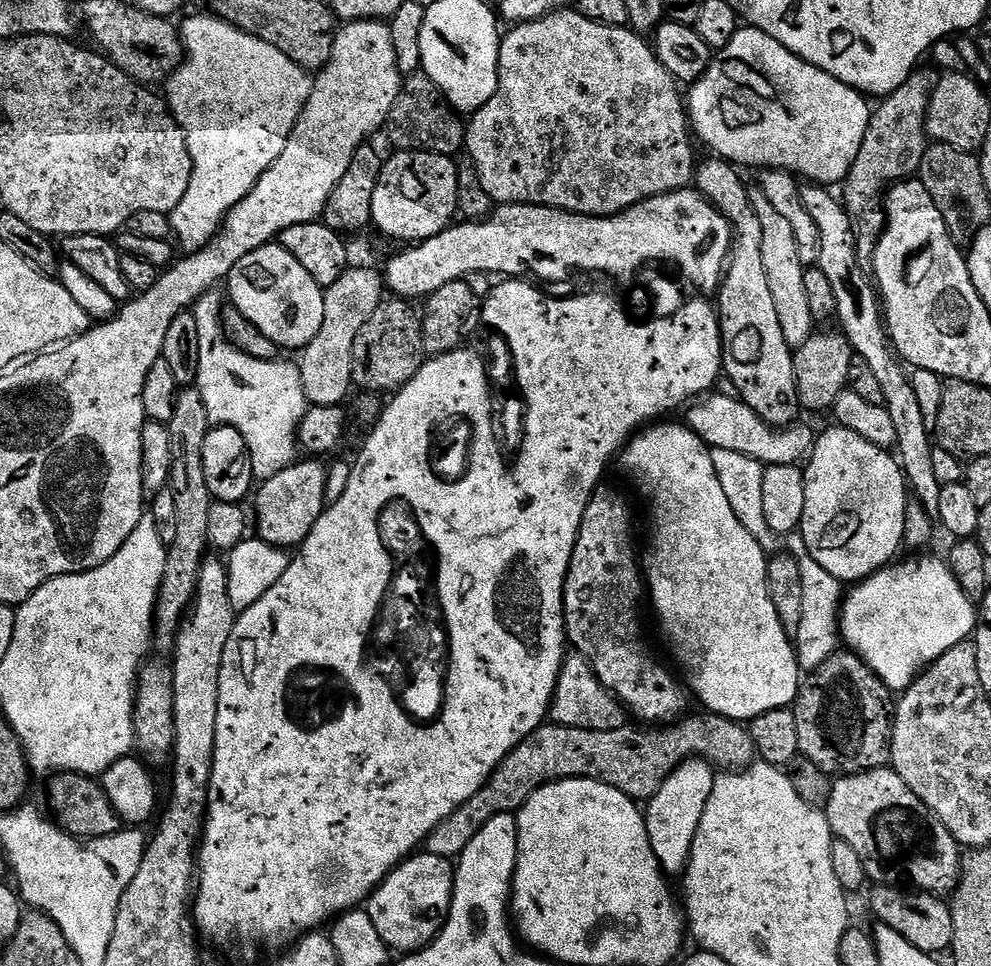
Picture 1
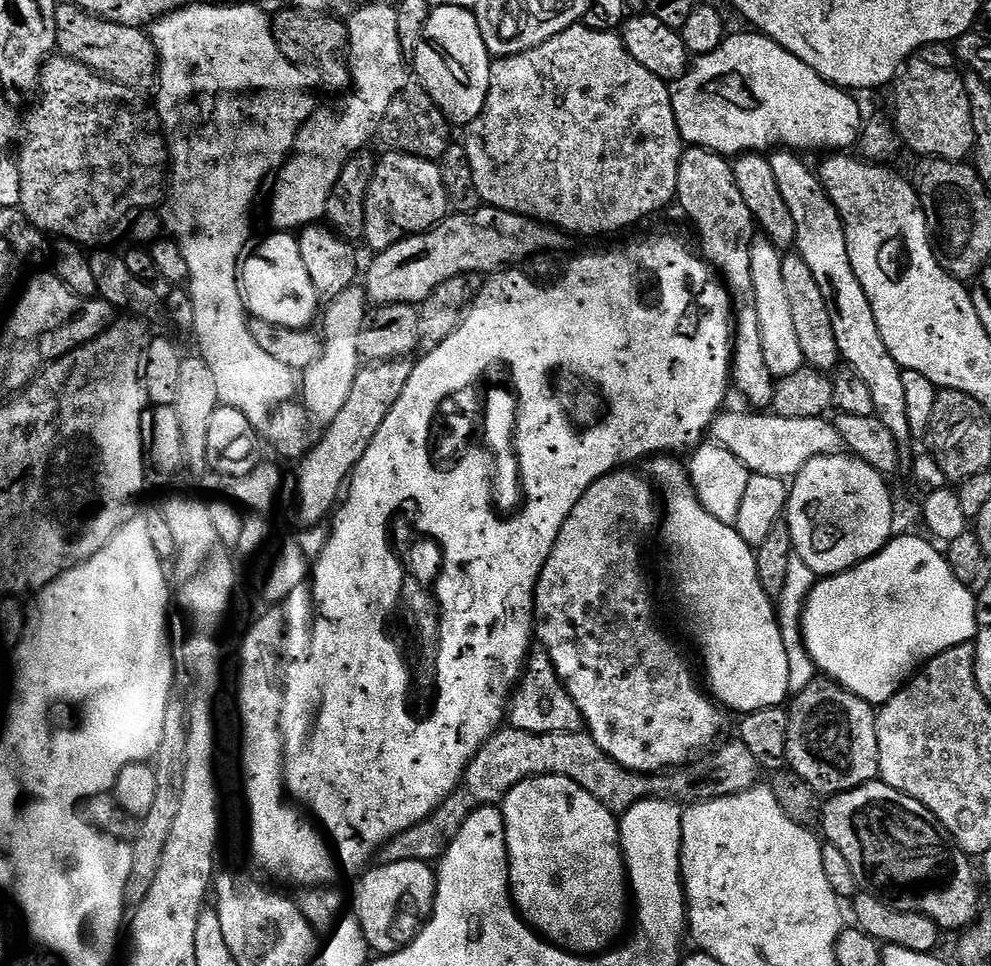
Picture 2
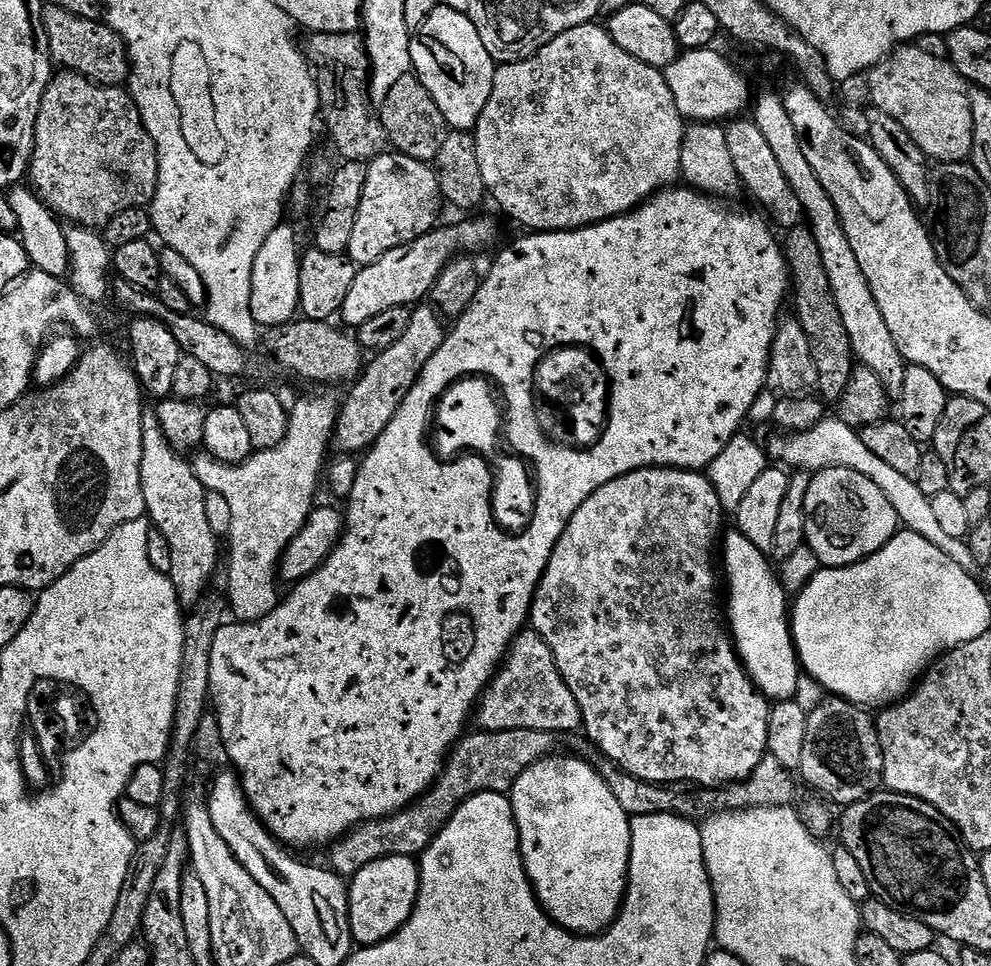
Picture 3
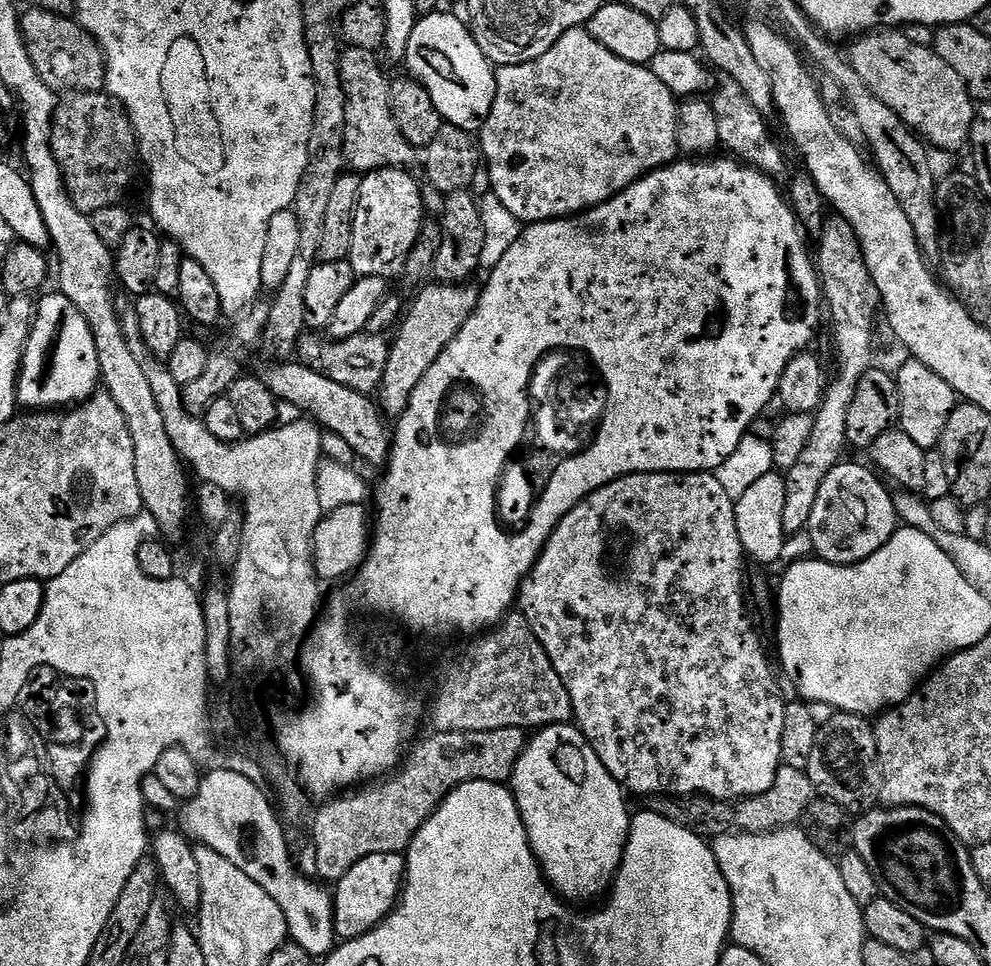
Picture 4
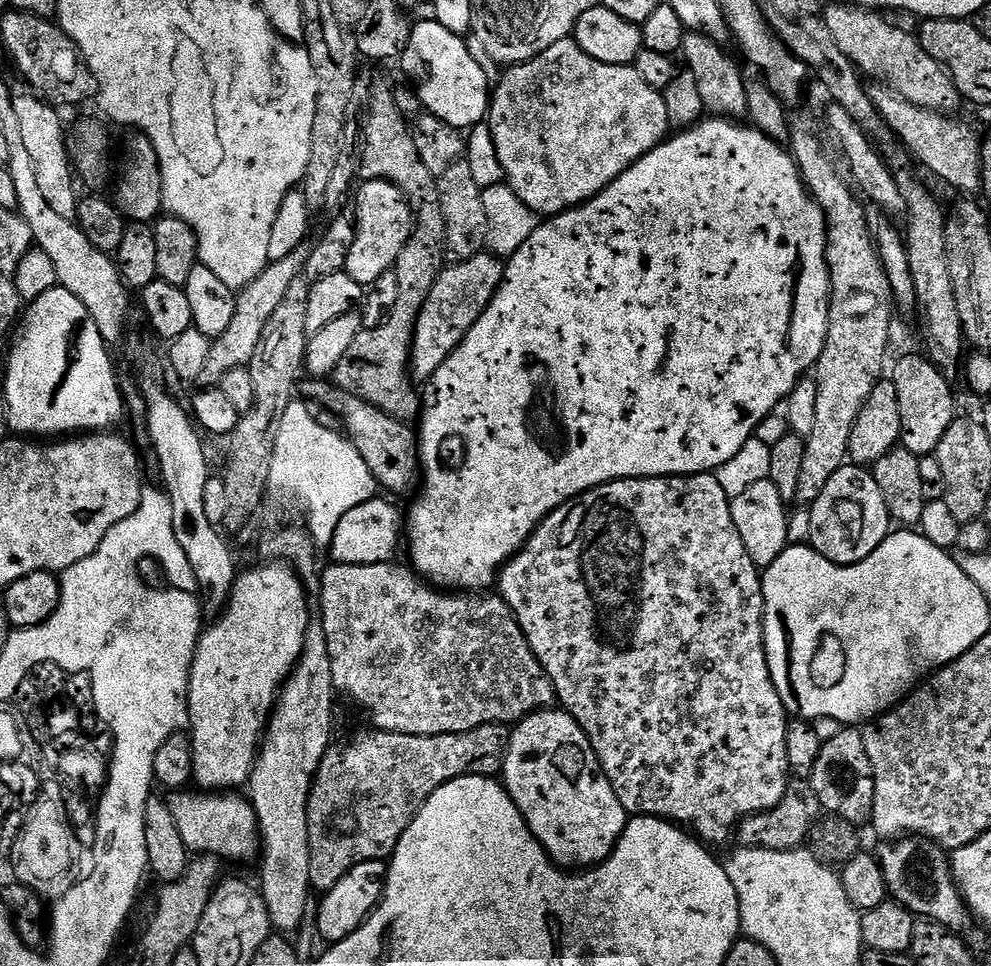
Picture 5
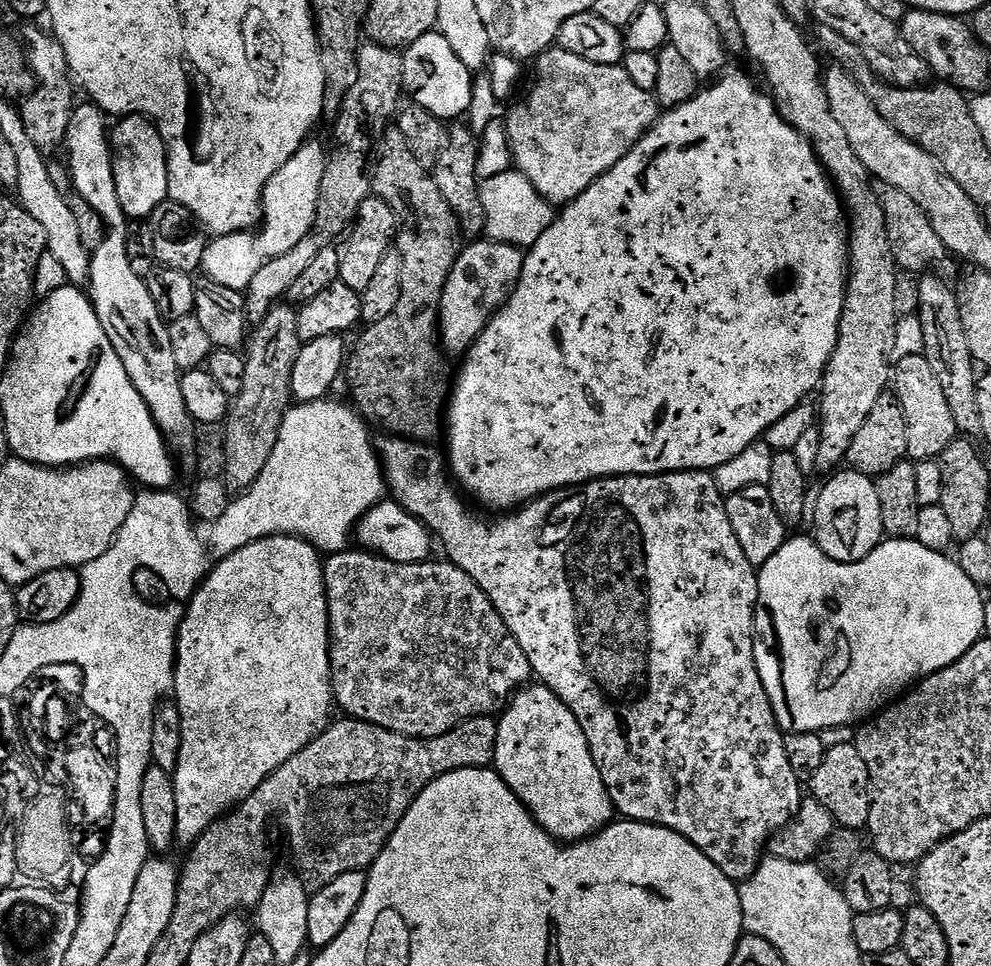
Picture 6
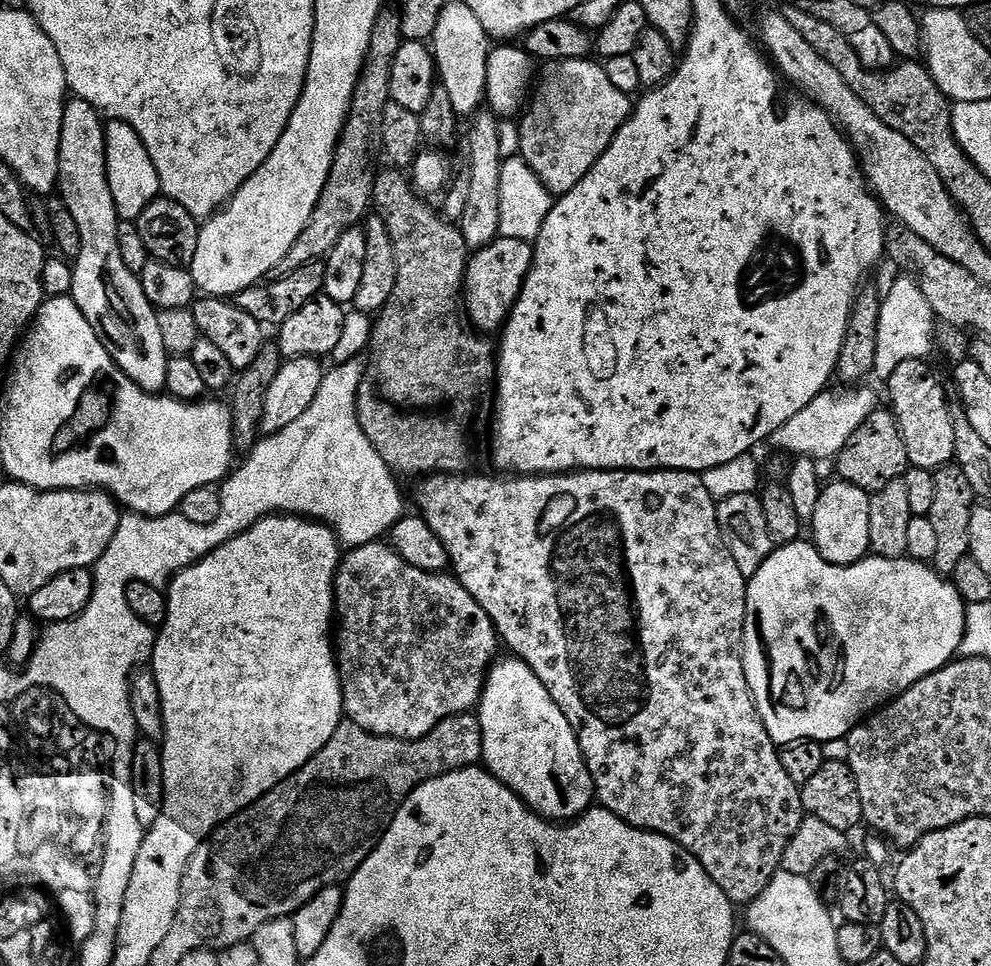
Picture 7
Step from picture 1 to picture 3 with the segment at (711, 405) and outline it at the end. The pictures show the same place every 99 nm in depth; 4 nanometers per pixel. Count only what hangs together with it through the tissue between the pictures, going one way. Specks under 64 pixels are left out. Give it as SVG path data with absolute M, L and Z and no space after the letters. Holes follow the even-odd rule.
M825 418L809 432L776 434L776 437L766 444L766 452L773 461L779 462L788 470L803 470L809 474L815 474L823 472L825 468L845 468L854 470L858 474L866 474L866 478L870 478L870 482L874 482L874 486L878 486L878 490L882 490L882 494L886 494L890 506L894 506L897 521L907 531L922 534L922 538L926 538L926 542L934 542L934 546L938 546L938 550L942 550L942 554L946 554L951 560L958 562L958 566L967 569L973 567L974 561L967 543L958 538L950 538L950 534L945 534L938 527L930 497L922 494L922 490L918 490L914 480L906 478L906 474L892 469L883 458L878 458L878 454L872 453L866 447L866 442L862 442L860 432L846 426L846 422L842 422L839 418Z

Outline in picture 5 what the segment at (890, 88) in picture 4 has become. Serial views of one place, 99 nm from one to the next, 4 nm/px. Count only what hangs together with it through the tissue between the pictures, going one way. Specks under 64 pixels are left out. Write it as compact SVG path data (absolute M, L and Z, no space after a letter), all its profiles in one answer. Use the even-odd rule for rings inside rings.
M828 4L822 15L840 50L865 77L873 76L873 81L883 82L902 98L914 102L914 106L935 112L952 114L962 104L952 75L937 60L930 58L930 54L926 54L915 35L896 29L879 11L854 4Z

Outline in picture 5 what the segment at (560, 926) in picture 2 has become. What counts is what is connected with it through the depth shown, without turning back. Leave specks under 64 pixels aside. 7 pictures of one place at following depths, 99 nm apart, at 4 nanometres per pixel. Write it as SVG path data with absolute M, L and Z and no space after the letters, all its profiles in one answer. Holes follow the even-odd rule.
M563 710L535 712L511 729L502 783L536 835L536 841L547 850L552 863L565 870L587 870L602 863L612 855L624 827L630 822L629 813L618 802L618 794L610 786L586 734L576 719Z

